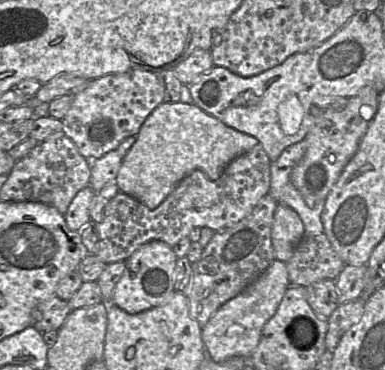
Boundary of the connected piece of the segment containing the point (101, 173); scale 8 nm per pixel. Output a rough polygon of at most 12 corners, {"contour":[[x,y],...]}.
{"contour":[[127,137],[116,149],[90,163],[88,186],[95,193],[116,181],[136,139]]}

